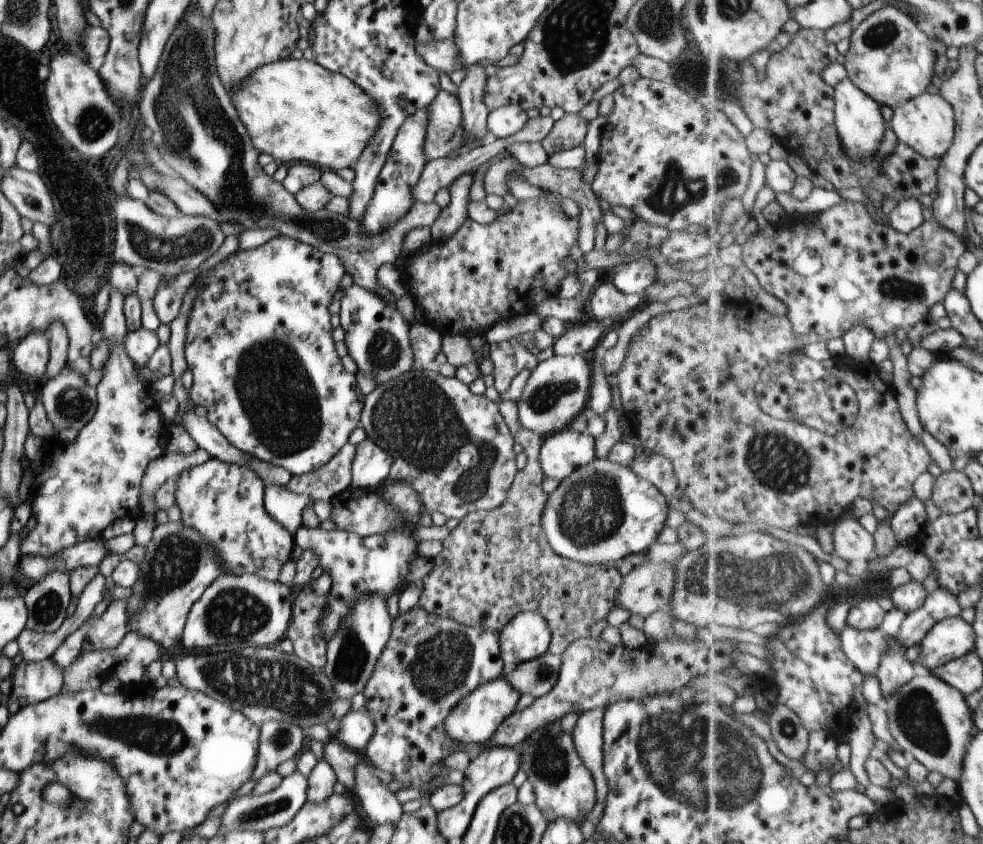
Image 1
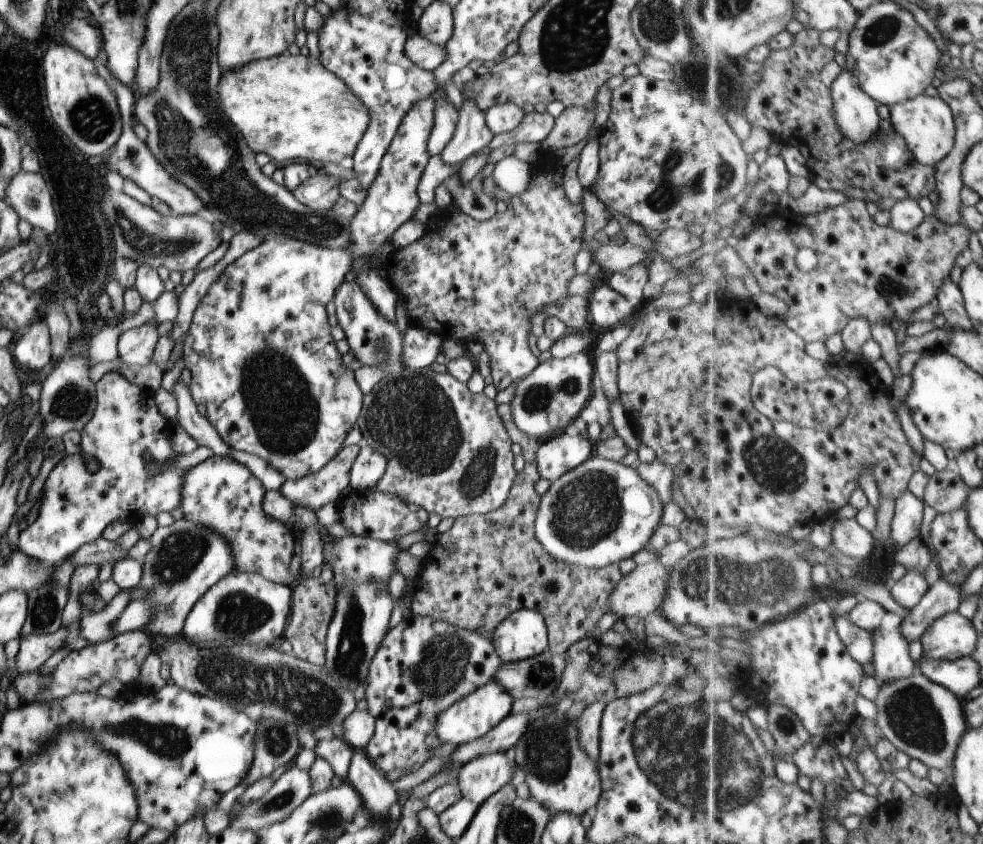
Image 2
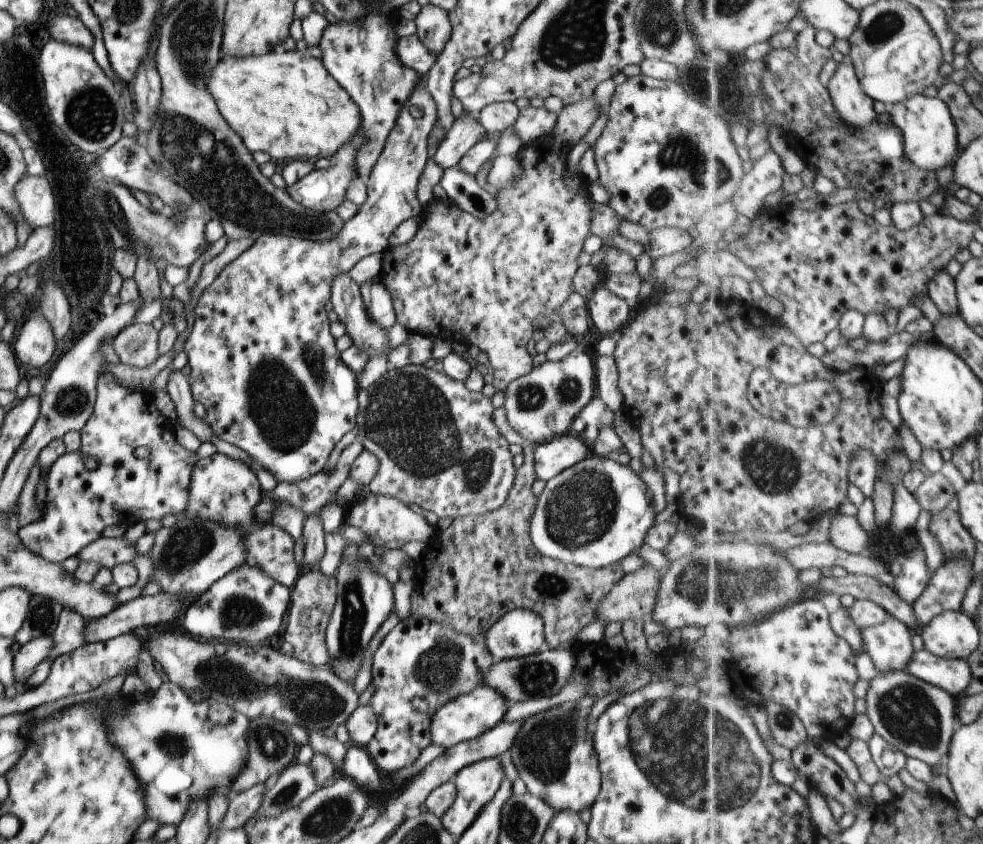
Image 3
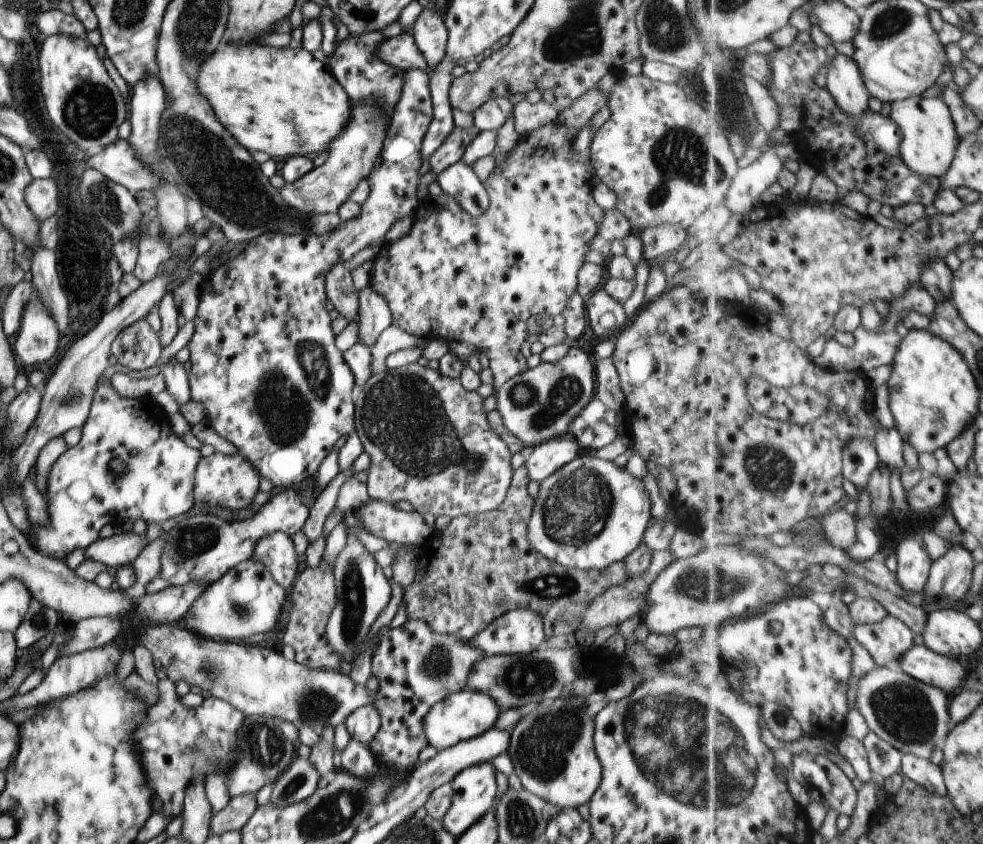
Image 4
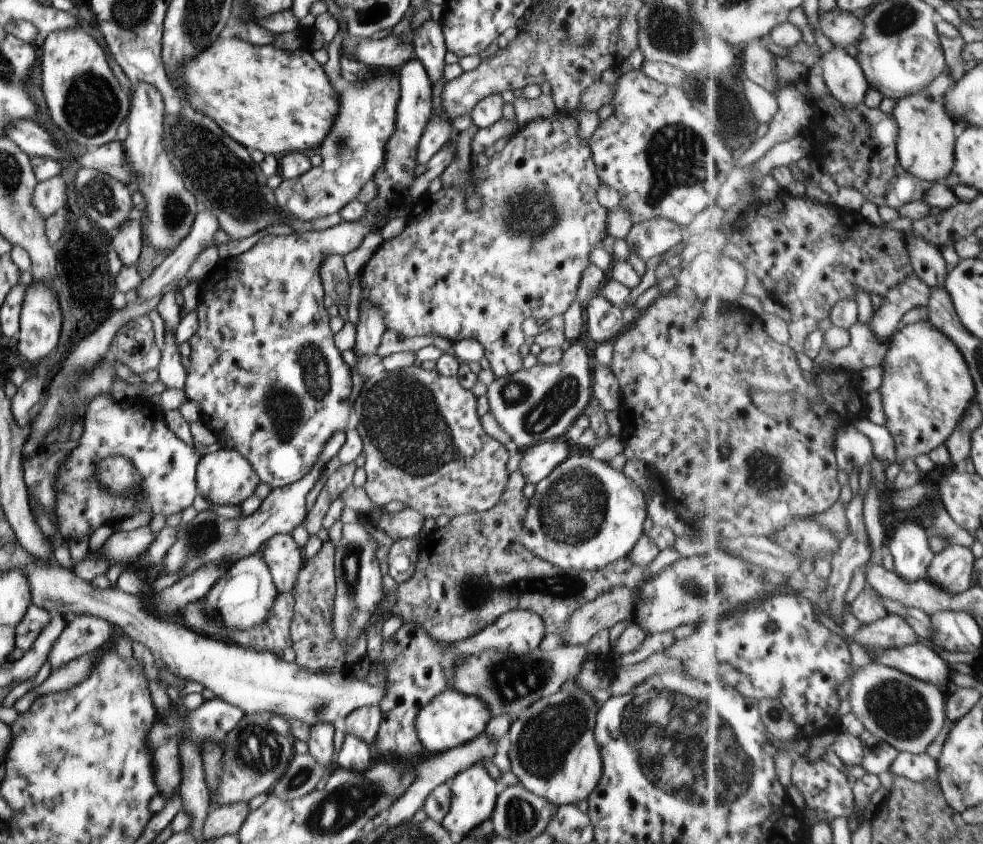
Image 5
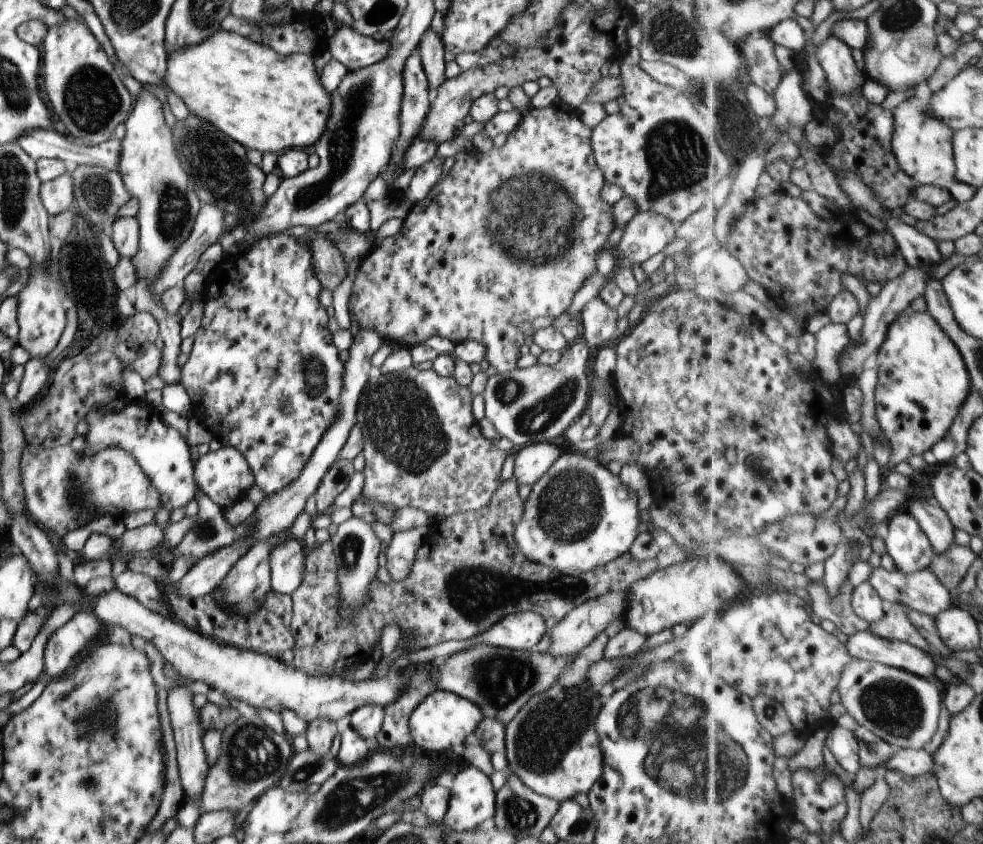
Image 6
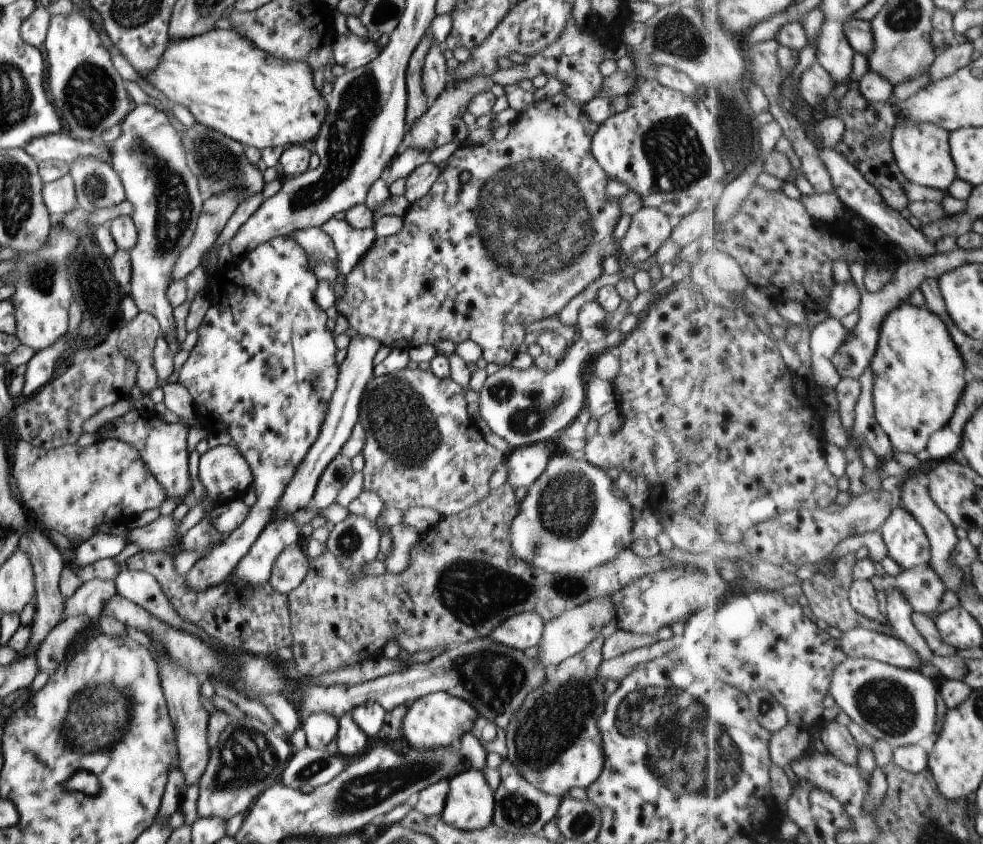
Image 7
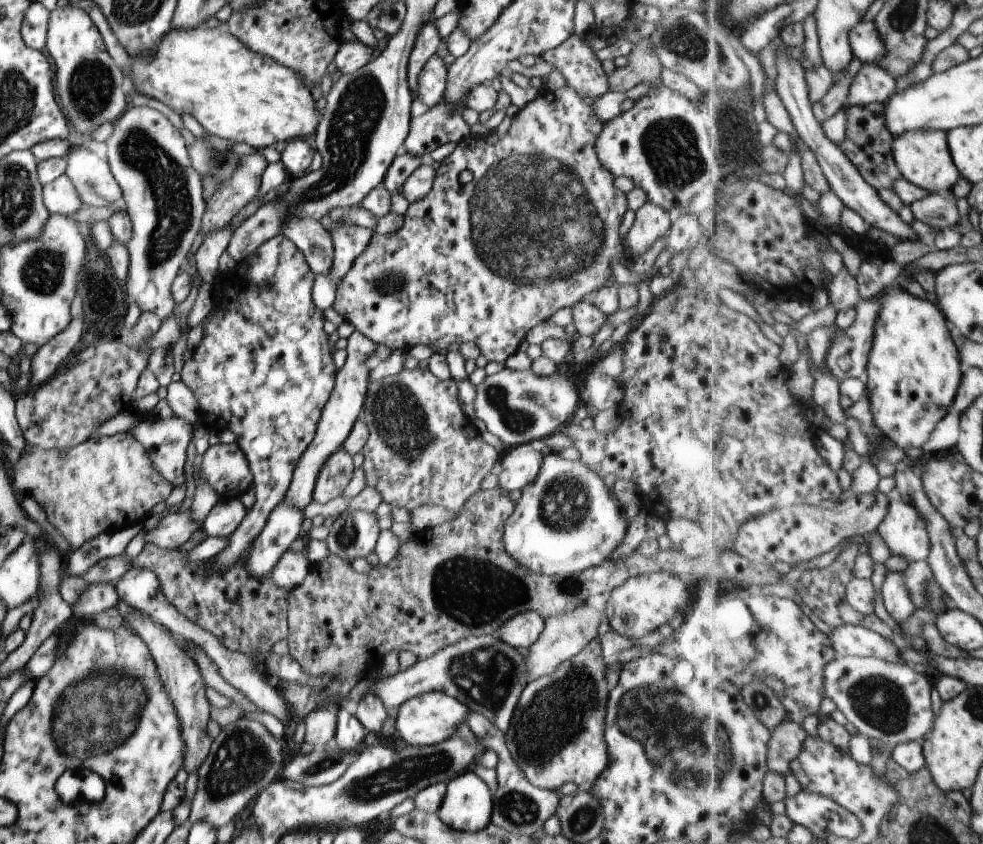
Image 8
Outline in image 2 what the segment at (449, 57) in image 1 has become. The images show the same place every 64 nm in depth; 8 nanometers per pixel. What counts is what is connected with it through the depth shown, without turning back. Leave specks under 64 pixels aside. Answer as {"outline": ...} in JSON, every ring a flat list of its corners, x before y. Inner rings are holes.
{"outline":[[417,32,407,37,403,54,407,60,417,64,423,70,432,71,443,62,445,58,445,46,431,44,428,40,421,37]]}

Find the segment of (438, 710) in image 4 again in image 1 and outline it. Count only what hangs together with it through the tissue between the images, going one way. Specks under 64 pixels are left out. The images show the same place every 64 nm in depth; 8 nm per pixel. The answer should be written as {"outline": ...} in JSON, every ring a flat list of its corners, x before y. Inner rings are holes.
{"outline":[[501,675,485,684,479,685,467,696,464,696,453,710,449,711,443,720,443,730,454,742,480,742,487,743,499,728,499,724,510,714,513,714,519,698,517,690,509,686,509,682]]}

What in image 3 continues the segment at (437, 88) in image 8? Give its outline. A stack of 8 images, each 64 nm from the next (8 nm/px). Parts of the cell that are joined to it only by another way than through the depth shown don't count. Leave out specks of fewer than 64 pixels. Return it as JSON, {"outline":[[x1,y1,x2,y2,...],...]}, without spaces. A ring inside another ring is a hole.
{"outline":[[427,3,421,6,420,12,413,20,415,34,431,54,438,54,450,37,451,24,447,20,447,10]]}

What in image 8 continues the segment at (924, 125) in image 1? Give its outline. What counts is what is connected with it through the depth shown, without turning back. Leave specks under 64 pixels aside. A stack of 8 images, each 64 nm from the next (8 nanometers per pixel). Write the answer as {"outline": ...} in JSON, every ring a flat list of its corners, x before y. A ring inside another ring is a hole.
{"outline":[[909,130,901,136,895,136,893,152,903,177,931,193,951,191,962,176,958,166,955,166,948,136,943,130]]}

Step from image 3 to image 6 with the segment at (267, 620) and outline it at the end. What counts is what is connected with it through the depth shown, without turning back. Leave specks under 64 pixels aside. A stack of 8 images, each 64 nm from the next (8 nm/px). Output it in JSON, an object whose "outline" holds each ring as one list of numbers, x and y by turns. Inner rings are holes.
{"outline":[[285,531,283,534,273,534,269,538,265,538,263,542,257,542,255,546,251,546,245,551,243,556,231,566,231,570,225,574,225,578,216,588,211,590,209,596,215,600,217,606,221,606,225,612,229,614,239,614,243,618,251,618,259,606,263,604,263,600,267,598,267,592,271,592,270,586,270,566,269,552,279,546,279,542,292,538,290,531]]}

